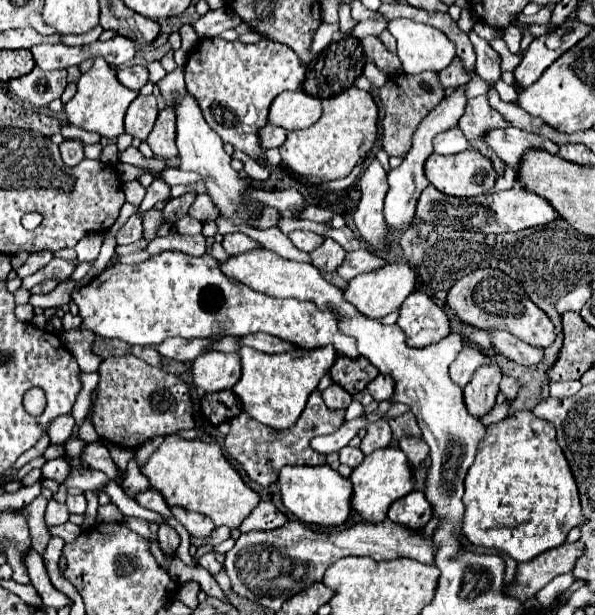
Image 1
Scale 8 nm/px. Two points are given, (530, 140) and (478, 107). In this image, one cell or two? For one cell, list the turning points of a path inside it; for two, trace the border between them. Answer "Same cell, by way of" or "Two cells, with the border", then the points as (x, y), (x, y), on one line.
Two cells, with the border (506, 166), (497, 156), (497, 153), (493, 152), (493, 149), (484, 141), (484, 137), (491, 130), (505, 129), (511, 126)

